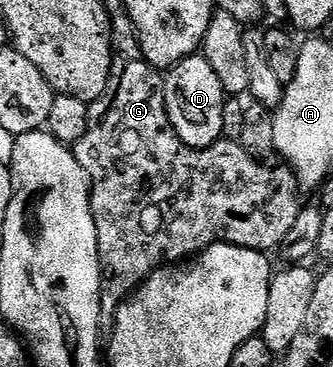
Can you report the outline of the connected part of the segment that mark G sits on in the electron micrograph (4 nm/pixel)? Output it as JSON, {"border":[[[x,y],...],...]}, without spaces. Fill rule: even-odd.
{"border":[[[117,57],[113,60],[113,68],[107,81],[107,89],[103,97],[99,97],[89,106],[89,124],[87,131],[81,140],[72,144],[71,150],[74,157],[79,161],[79,165],[89,172],[91,184],[91,194],[89,204],[93,210],[93,220],[97,230],[97,244],[99,245],[99,257],[101,258],[101,308],[99,309],[99,329],[103,333],[112,333],[115,329],[115,317],[117,310],[123,300],[132,295],[151,273],[158,271],[160,267],[166,265],[176,265],[200,251],[206,251],[213,243],[234,243],[247,249],[264,251],[266,253],[280,248],[282,241],[291,233],[295,221],[299,217],[303,206],[302,188],[297,182],[296,175],[288,166],[264,167],[264,162],[259,161],[258,156],[249,154],[240,142],[237,141],[218,141],[212,143],[210,147],[188,147],[186,143],[175,133],[175,129],[169,120],[169,114],[165,108],[165,81],[162,72],[144,59],[139,61],[127,61]]]}

